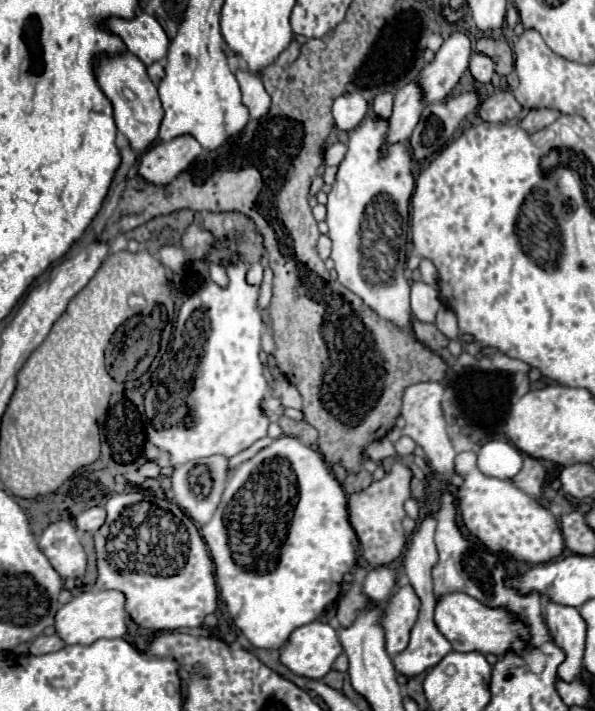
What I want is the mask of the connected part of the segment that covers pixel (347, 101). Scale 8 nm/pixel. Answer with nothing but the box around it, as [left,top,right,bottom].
[332,90,370,132]

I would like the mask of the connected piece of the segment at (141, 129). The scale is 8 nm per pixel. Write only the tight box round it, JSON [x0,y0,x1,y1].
[96,52,164,154]

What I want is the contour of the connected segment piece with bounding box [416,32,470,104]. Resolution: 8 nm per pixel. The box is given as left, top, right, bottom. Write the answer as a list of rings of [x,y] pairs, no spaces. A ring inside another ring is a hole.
[[[454,32],[448,40],[444,40],[434,60],[428,62],[416,78],[416,82],[420,82],[420,90],[424,90],[426,104],[440,102],[454,90],[460,76],[468,68],[468,58],[470,40],[466,34]]]

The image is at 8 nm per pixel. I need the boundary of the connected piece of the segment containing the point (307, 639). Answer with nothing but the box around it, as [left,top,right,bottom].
[280,622,342,678]

